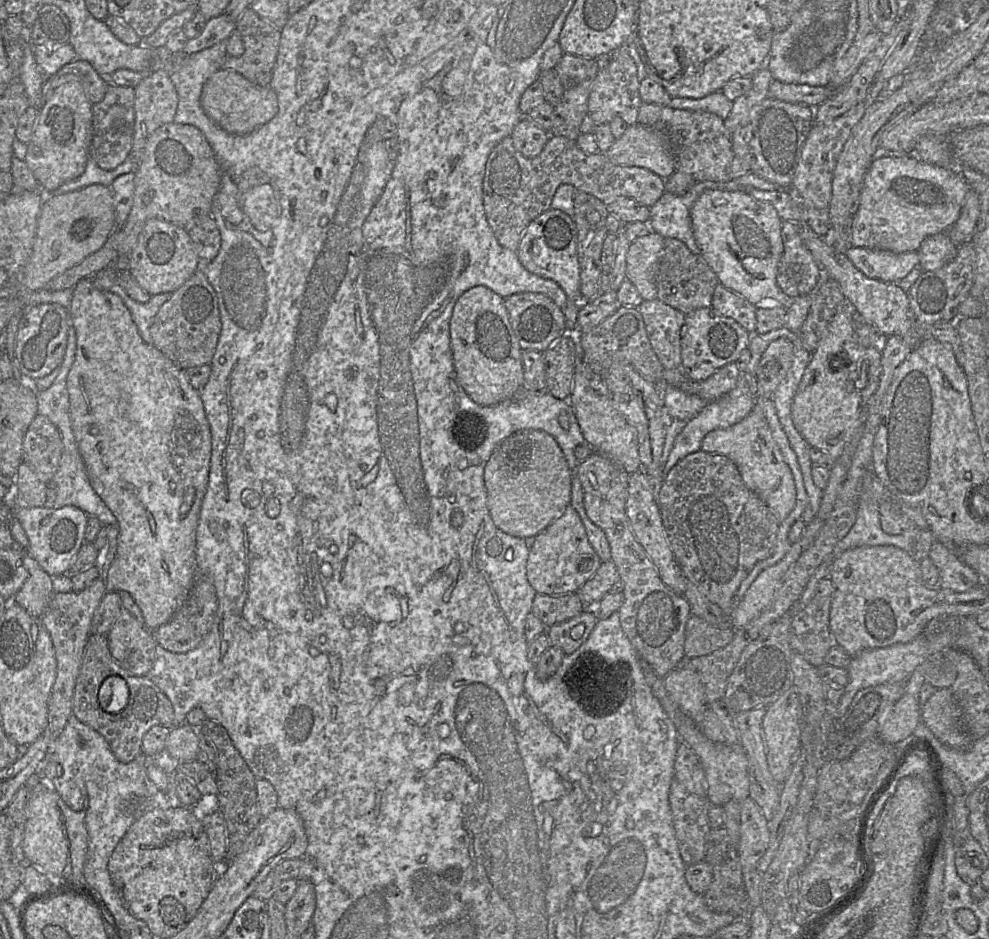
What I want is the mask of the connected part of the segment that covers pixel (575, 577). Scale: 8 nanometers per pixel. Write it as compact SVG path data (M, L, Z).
M569 506L564 514L535 538L527 561L527 579L537 594L576 593L599 569L602 561L591 546L577 511Z

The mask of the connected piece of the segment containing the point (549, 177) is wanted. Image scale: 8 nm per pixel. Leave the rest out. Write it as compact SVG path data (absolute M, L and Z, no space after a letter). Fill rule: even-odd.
M550 135L542 152L532 159L526 158L518 152L513 145L512 138L506 137L493 148L488 156L483 179L483 205L488 224L500 245L516 252L529 223L543 212L551 209L550 205L554 194L562 184L572 185L576 190L598 198L606 205L609 214L624 224L637 221L648 224L650 207L665 192L665 181L645 168L615 165L603 153L585 154L575 141L562 136Z

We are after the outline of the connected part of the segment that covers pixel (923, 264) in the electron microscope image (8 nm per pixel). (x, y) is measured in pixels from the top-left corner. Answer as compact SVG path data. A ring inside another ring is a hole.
M947 233L927 236L918 249L919 269L923 272L938 270L950 263L957 255L959 247Z

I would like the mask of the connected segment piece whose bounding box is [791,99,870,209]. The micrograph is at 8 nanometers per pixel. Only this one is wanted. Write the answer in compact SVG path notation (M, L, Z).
M870 100L863 101L841 116L828 123L813 123L807 135L798 164L793 174L791 186L803 198L803 208L815 207L825 209L829 207L832 197L832 179L840 153L849 138L852 129L864 115Z

